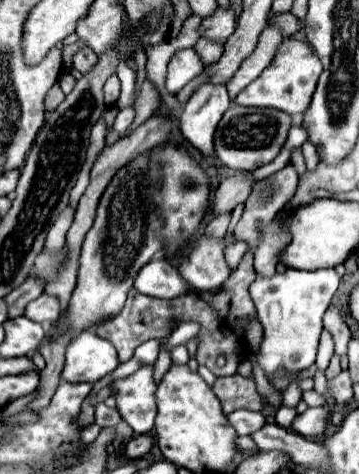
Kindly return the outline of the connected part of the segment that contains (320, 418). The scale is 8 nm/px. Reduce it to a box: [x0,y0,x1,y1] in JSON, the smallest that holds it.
[291,405,337,437]

